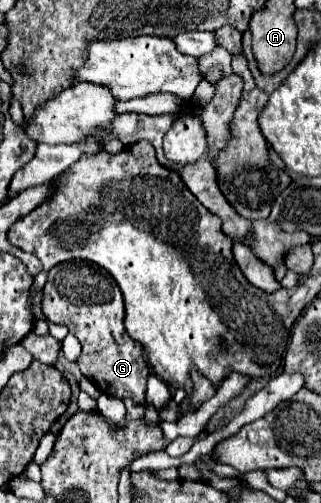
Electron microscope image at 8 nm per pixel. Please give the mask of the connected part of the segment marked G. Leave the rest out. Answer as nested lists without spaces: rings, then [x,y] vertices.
[[[70,260],[48,272],[42,294],[42,312],[54,324],[68,326],[82,344],[78,366],[104,394],[146,402],[146,380],[150,368],[140,342],[132,340],[124,328],[124,298],[116,280],[98,264]]]

